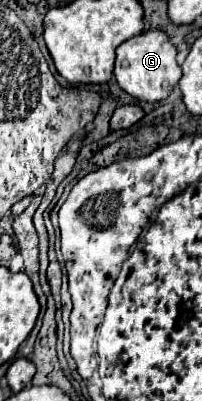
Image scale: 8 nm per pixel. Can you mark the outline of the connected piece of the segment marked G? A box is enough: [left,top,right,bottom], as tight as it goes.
[115,30,181,102]

